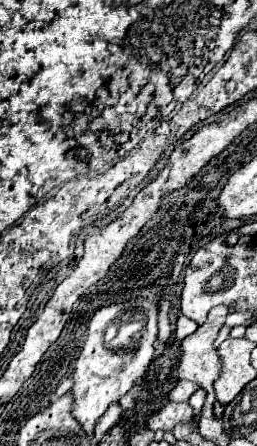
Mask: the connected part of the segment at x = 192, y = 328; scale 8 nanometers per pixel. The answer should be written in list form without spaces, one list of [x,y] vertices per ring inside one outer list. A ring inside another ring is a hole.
[[[182,313],[179,315],[176,325],[174,335],[178,341],[182,341],[184,338],[195,332],[198,325],[184,316]]]

